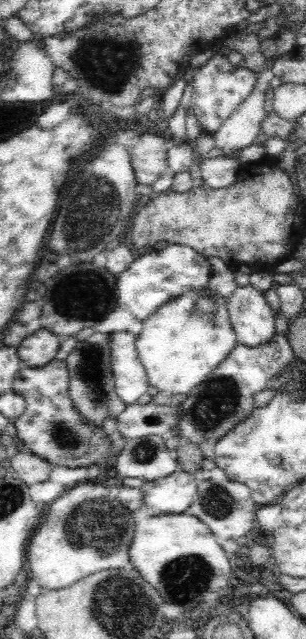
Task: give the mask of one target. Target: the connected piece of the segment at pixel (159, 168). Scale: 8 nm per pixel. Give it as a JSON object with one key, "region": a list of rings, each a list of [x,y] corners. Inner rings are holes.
{"region":[[[151,133],[141,134],[137,139],[131,150],[134,174],[138,184],[152,185],[169,171],[167,139]]]}

